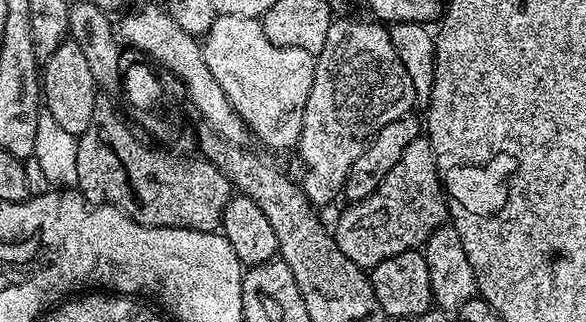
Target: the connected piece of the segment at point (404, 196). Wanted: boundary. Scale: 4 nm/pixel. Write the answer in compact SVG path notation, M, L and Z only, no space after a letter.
M421 135L406 147L402 159L394 163L394 171L386 175L386 179L364 201L357 201L347 206L349 209L341 215L334 226L334 236L343 255L352 259L365 271L371 271L375 265L391 257L397 257L409 251L416 251L423 246L430 234L449 220L448 199L444 195L444 186L440 184L440 176L436 170L434 151L430 147L427 136Z

